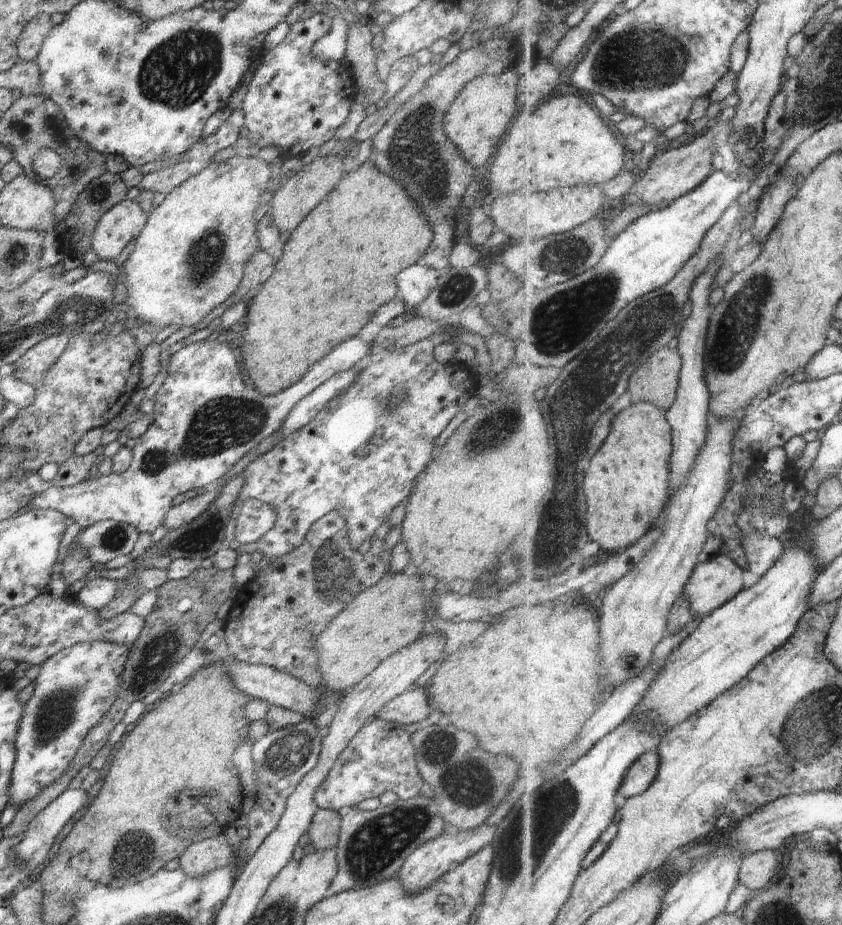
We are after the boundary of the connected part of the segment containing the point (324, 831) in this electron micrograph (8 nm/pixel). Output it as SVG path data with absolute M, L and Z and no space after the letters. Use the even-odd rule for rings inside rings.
M317 808L310 824L309 836L315 850L335 848L338 844L342 812Z

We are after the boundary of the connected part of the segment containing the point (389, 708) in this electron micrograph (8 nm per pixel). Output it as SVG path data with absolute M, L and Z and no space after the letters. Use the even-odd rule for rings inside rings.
M409 688L404 694L397 696L379 710L375 716L385 721L397 722L403 725L412 722L428 722L431 713L430 700L424 688Z

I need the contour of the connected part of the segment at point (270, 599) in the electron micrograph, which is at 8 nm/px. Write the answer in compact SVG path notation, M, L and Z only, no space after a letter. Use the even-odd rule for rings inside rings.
M334 511L312 524L304 542L298 548L288 552L286 556L268 560L268 567L264 568L264 571L252 576L249 583L238 588L239 593L225 619L226 642L238 660L248 664L266 664L302 680L310 688L320 690L323 683L316 654L318 634L328 628L332 619L338 616L357 594L368 590L389 572L389 564L370 552L363 554L352 549L346 522L340 513Z

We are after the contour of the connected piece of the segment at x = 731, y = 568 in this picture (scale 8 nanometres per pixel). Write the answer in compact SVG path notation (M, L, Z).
M717 553L699 563L683 594L690 600L694 616L707 618L747 587L745 577L746 569L734 558Z

